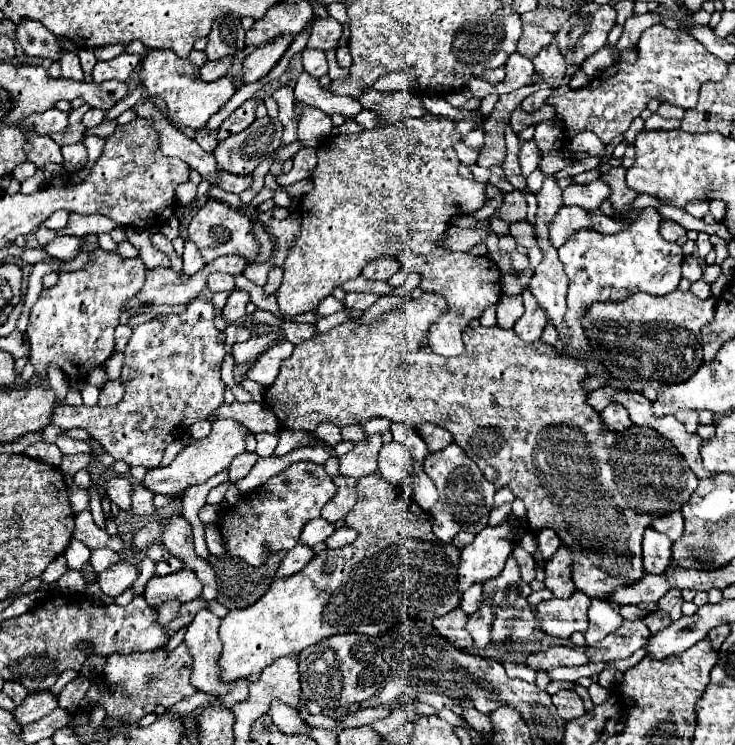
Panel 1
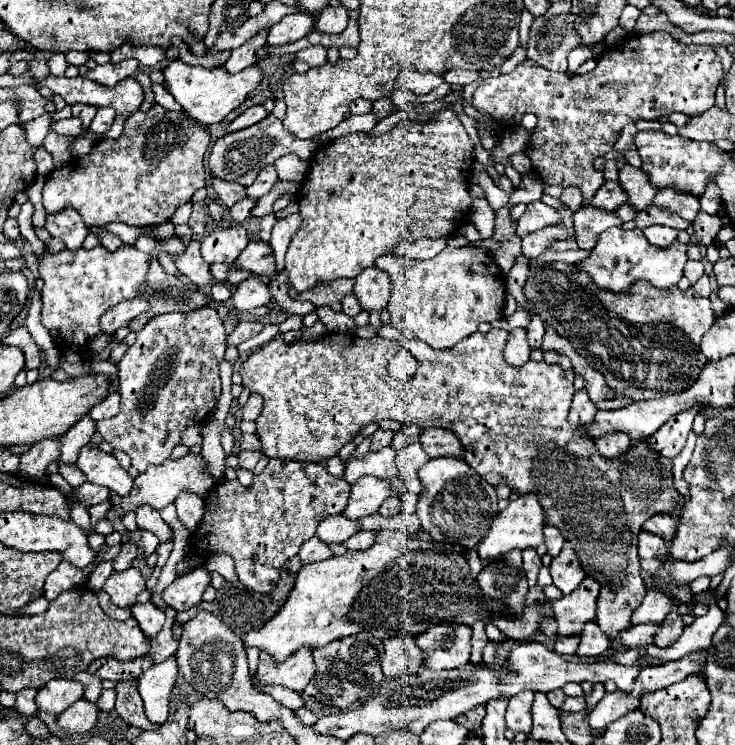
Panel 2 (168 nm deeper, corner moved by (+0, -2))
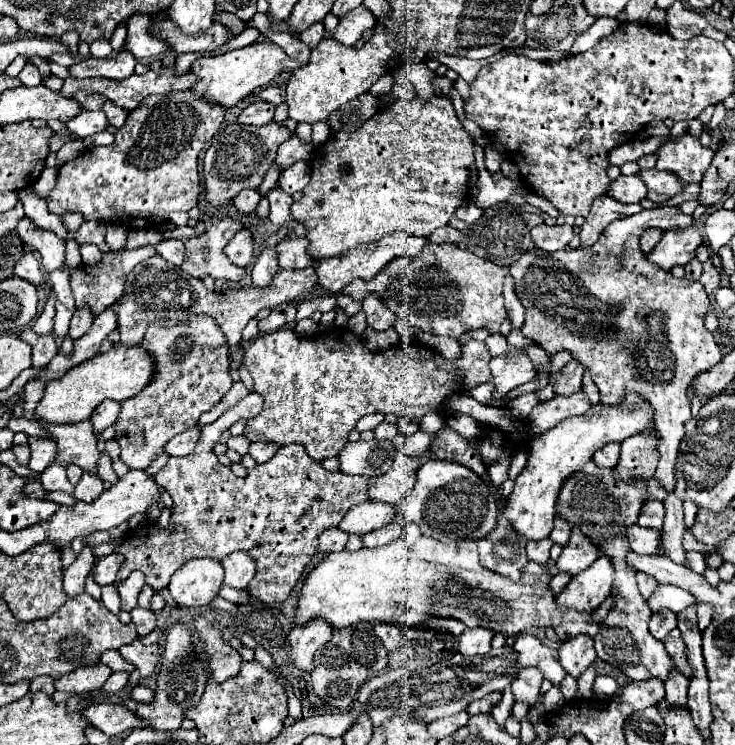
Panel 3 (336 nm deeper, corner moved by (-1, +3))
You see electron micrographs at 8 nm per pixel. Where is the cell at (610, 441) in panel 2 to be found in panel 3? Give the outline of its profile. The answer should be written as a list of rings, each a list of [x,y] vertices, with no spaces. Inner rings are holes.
[[[608,443],[606,447],[602,447],[594,453],[592,461],[598,467],[614,467],[618,463],[618,455],[620,455],[620,445],[618,443]]]

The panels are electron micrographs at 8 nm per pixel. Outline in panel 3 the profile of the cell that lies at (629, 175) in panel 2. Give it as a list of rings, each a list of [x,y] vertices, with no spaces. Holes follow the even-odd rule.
[[[644,169],[638,173],[638,177],[648,187],[648,199],[656,205],[666,203],[668,199],[676,197],[682,191],[682,181],[670,173],[670,171],[658,171],[658,169]]]

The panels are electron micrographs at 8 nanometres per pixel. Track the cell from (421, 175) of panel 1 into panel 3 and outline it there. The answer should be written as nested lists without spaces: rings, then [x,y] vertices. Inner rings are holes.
[[[436,95],[428,101],[420,99],[420,97],[414,97],[410,101],[398,99],[398,101],[382,107],[378,111],[378,115],[374,115],[374,119],[368,119],[358,131],[354,131],[354,133],[334,133],[334,135],[330,135],[330,139],[326,143],[316,147],[316,151],[310,159],[310,171],[312,171],[310,183],[302,191],[304,197],[292,205],[292,215],[294,215],[296,221],[302,221],[306,225],[308,241],[310,241],[308,253],[314,259],[326,259],[326,257],[342,255],[342,251],[346,251],[346,249],[352,249],[352,247],[356,247],[360,243],[366,243],[366,241],[378,241],[384,235],[396,233],[396,231],[404,231],[404,233],[410,233],[410,235],[416,235],[416,237],[426,237],[434,229],[446,225],[448,219],[454,215],[454,211],[464,203],[464,199],[468,195],[468,189],[470,189],[470,167],[472,167],[472,163],[474,163],[474,143],[472,143],[470,135],[462,129],[450,99],[440,97],[440,95]]]

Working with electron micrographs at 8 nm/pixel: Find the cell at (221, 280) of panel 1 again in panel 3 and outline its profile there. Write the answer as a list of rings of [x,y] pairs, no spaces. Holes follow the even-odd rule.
[[[162,239],[158,245],[154,245],[156,249],[156,255],[160,255],[162,259],[174,263],[174,265],[180,265],[184,261],[184,243],[182,241],[176,241],[176,239]]]

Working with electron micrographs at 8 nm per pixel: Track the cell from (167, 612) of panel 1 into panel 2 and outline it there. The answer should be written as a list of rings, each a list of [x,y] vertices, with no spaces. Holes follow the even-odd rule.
[[[147,602],[147,604],[135,604],[131,608],[131,614],[135,616],[135,620],[139,622],[139,626],[143,628],[143,632],[149,638],[155,638],[161,632],[163,624],[165,624],[165,610],[157,608],[151,602]]]

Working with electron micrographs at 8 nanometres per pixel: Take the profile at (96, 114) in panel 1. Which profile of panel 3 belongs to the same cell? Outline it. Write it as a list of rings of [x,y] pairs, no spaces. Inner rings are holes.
[[[106,101],[106,103],[104,103],[102,111],[106,113],[106,117],[108,117],[110,125],[114,125],[114,127],[122,127],[122,125],[124,125],[124,121],[126,121],[126,117],[128,117],[126,109],[122,109],[122,107],[118,107],[118,105],[110,103],[110,101]]]

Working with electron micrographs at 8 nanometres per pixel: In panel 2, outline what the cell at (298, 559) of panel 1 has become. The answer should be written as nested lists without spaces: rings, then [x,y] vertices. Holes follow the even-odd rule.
[[[309,538],[307,542],[303,542],[301,550],[299,550],[299,560],[303,566],[311,564],[311,562],[319,562],[319,560],[327,560],[331,558],[331,550],[325,542],[317,540],[317,538]]]

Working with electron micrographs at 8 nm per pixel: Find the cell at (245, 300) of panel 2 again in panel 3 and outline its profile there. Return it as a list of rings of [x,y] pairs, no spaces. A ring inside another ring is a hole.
[[[276,245],[262,249],[260,257],[256,259],[254,267],[252,267],[252,281],[254,287],[266,287],[272,281],[272,275],[280,269],[278,265],[278,253],[276,253]]]

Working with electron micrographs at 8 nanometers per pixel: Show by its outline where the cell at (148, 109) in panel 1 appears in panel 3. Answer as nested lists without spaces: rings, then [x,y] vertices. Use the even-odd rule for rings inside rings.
[[[246,189],[246,191],[242,191],[242,193],[238,195],[238,199],[234,199],[234,207],[236,207],[240,213],[244,213],[244,215],[254,217],[260,199],[262,199],[262,197],[260,197],[258,191],[254,191],[254,189]]]

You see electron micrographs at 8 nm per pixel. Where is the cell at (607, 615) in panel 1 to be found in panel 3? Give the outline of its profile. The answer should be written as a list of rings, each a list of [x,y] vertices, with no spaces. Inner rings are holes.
[[[586,635],[572,637],[564,641],[558,649],[558,661],[564,667],[564,671],[572,677],[578,677],[588,665],[592,665],[596,659],[594,641]]]

